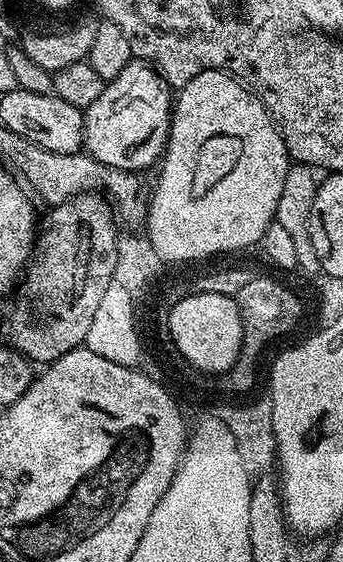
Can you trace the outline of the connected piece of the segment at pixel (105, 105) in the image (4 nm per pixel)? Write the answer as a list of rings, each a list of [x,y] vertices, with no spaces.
[[[134,60],[105,83],[103,96],[83,112],[85,115],[84,149],[89,157],[112,170],[145,172],[165,153],[169,142],[169,124],[175,105],[171,87],[148,62]]]

